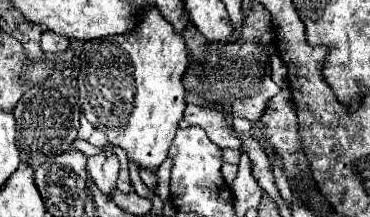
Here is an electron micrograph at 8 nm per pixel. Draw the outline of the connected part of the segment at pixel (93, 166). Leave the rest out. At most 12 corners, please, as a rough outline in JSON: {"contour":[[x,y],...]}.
{"contour":[[111,145],[89,157],[87,171],[95,185],[113,199],[119,159]]}

